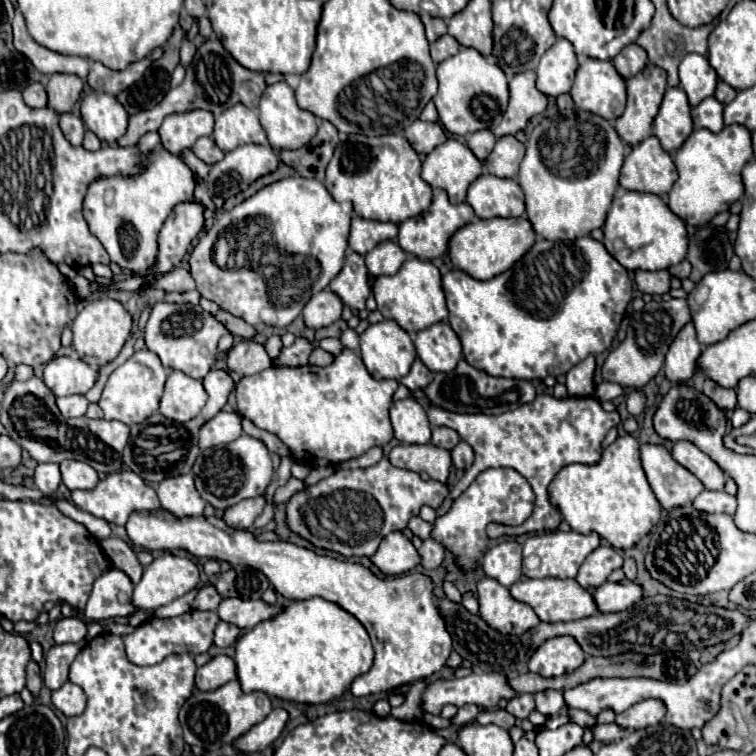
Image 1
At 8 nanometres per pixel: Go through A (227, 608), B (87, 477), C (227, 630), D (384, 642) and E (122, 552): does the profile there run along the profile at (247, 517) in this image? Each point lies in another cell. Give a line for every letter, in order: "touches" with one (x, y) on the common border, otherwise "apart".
A: apart
B: apart
C: apart
D: touches (234, 527)
E: apart

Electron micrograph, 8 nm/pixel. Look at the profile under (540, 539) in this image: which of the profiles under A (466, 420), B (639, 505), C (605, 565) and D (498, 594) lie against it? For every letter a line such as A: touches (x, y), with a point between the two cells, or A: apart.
A: touches (546, 531)
B: touches (584, 533)
C: touches (585, 560)
D: apart

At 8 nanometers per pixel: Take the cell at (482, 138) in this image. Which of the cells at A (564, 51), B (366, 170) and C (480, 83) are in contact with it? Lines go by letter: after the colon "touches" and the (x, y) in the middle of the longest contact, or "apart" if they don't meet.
A: apart
B: apart
C: touches (477, 131)

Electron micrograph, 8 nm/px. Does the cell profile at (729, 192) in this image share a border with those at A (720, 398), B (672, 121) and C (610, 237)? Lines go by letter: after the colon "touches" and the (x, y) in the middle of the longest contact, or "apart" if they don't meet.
A: apart
B: touches (683, 142)
C: touches (674, 213)

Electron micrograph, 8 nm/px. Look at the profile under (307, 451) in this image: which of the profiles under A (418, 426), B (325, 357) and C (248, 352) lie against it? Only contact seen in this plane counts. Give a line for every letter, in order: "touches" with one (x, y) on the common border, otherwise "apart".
A: touches (390, 419)
B: touches (322, 366)
C: touches (258, 371)

